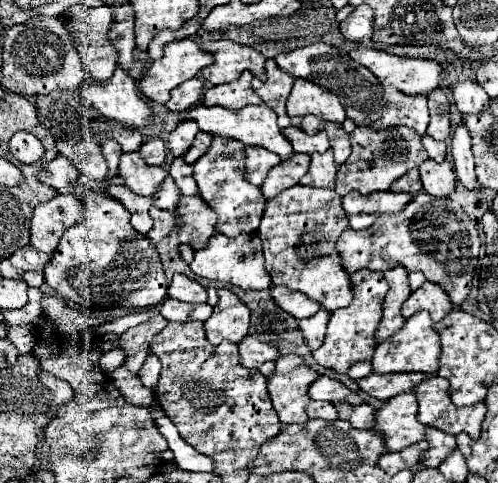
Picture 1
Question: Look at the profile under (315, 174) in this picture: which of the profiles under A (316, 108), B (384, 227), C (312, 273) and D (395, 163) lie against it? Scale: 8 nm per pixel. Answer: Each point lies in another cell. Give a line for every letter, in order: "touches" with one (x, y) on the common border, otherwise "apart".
A: apart
B: apart
C: touches (316, 187)
D: touches (335, 177)

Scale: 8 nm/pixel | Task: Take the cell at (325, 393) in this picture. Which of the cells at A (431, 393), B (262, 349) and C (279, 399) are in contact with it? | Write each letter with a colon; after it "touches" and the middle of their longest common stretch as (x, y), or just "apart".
A: apart
B: apart
C: touches (309, 387)

